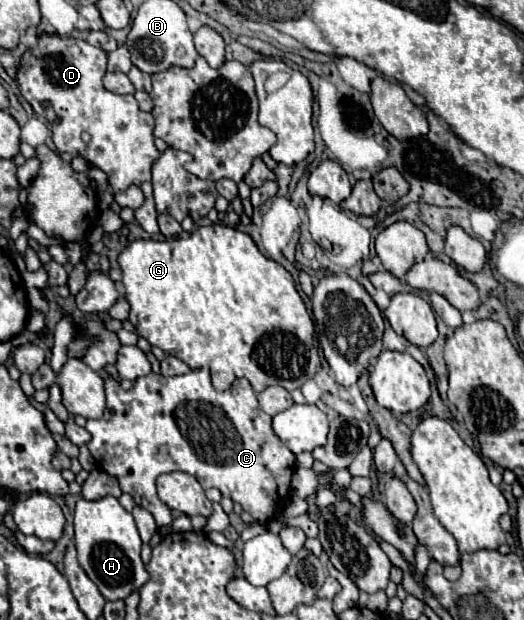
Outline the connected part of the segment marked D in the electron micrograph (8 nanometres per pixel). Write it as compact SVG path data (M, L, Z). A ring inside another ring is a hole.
M41 35L35 49L29 49L17 73L17 83L21 87L21 95L31 103L37 115L45 117L51 123L53 141L59 153L67 151L73 157L83 157L87 163L99 167L113 191L123 191L131 185L141 185L151 181L151 167L159 159L159 151L153 143L155 121L151 113L143 113L133 95L117 95L103 87L101 79L107 67L107 53L103 49L95 49L87 41L79 39L63 39L57 35Z

